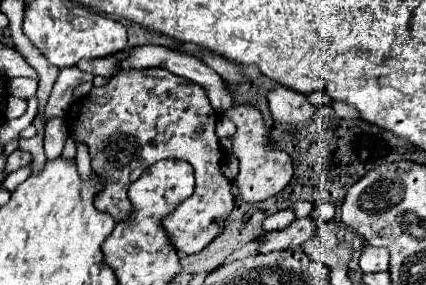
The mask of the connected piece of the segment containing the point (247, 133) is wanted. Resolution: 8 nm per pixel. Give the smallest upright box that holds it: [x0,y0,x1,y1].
[226,107,292,203]

